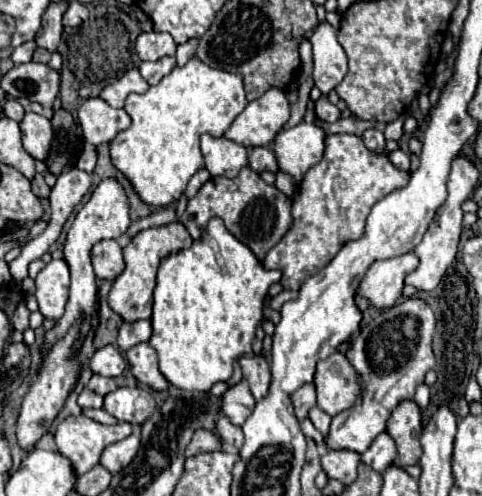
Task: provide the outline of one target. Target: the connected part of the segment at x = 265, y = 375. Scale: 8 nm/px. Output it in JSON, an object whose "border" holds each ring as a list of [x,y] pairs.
{"border":[[[264,355],[254,357],[242,357],[240,359],[244,379],[250,383],[250,391],[256,401],[260,401],[270,387],[270,365]]]}

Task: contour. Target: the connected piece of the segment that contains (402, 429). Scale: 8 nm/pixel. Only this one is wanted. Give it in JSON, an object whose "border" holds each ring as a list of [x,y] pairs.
{"border":[[[402,401],[390,415],[386,423],[386,433],[396,443],[398,449],[398,463],[402,467],[406,465],[418,465],[422,457],[422,445],[420,445],[420,431],[422,431],[422,413],[414,401]]]}

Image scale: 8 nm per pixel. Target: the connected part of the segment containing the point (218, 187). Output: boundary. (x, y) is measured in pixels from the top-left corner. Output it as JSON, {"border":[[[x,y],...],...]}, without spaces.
{"border":[[[244,167],[238,177],[226,179],[226,177],[212,177],[208,179],[200,191],[188,201],[188,207],[184,215],[180,217],[180,223],[188,229],[194,241],[198,241],[212,217],[220,217],[226,225],[226,229],[244,245],[250,247],[250,251],[262,261],[264,255],[286,235],[292,223],[290,215],[290,199],[278,191],[274,185],[268,185],[260,179],[258,173],[254,173],[250,167]]]}

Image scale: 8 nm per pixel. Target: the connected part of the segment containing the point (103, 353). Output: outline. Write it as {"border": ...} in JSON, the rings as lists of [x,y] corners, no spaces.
{"border":[[[106,345],[92,355],[90,369],[104,377],[118,377],[126,369],[126,359],[118,349],[114,349],[112,345]]]}

